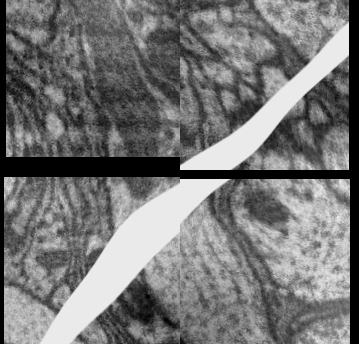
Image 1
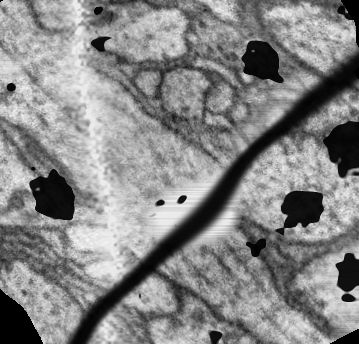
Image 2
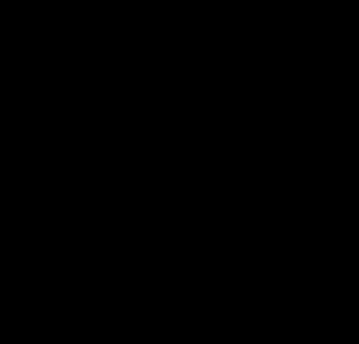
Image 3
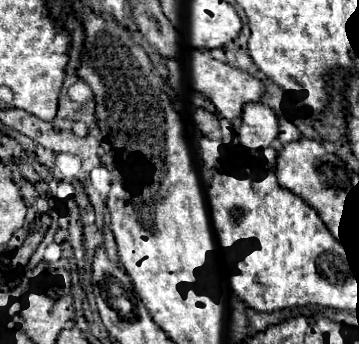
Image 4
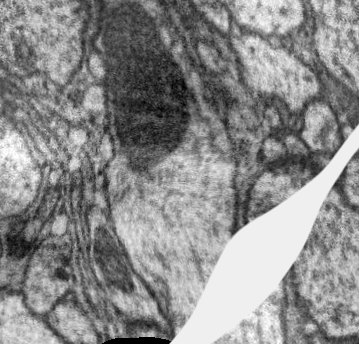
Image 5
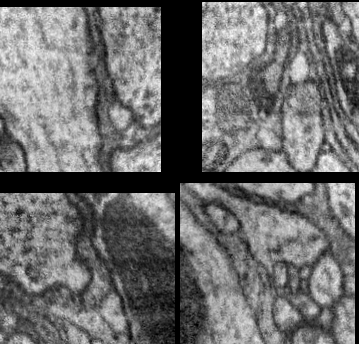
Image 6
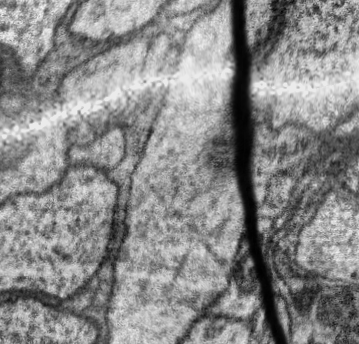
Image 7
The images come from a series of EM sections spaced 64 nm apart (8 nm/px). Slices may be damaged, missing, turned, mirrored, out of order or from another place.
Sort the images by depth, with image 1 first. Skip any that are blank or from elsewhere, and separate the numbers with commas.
1, 4, 5, 6, 7, 2

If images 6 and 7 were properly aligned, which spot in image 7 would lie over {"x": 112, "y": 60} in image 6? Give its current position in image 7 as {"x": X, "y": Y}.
{"x": 96, "y": 244}

